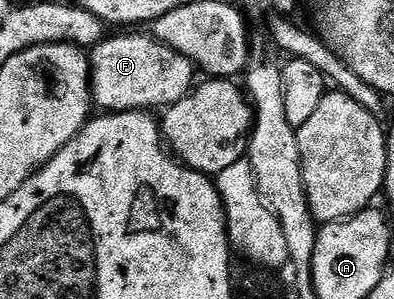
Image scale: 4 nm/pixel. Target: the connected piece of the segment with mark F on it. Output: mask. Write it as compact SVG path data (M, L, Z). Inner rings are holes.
M150 34L104 38L90 49L89 59L93 104L107 114L166 109L185 98L196 83L197 69L191 60Z

